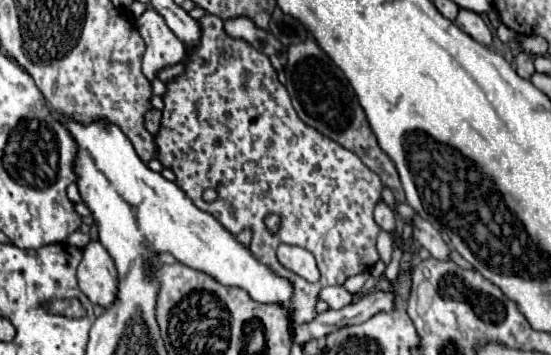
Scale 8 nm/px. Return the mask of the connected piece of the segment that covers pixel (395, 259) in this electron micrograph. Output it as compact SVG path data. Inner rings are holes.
M396 248L394 254L392 254L390 264L386 266L386 278L388 278L388 280L394 280L394 278L398 276L398 272L400 272L400 258L402 258L402 252Z

